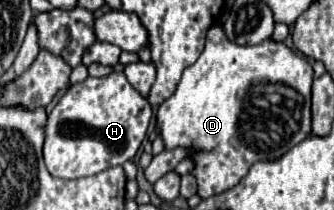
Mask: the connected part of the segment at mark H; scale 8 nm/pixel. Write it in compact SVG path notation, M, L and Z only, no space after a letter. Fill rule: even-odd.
M111 73L109 77L93 79L87 77L83 83L71 85L67 93L59 99L55 109L51 111L45 127L45 165L53 177L61 179L79 179L101 173L113 165L123 165L125 161L133 159L139 151L147 129L151 123L151 105L145 97L141 97L123 73Z

